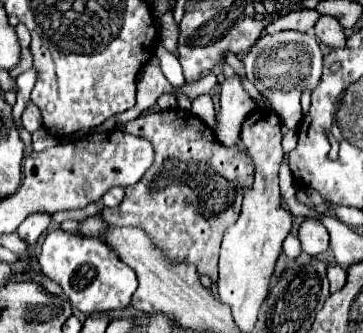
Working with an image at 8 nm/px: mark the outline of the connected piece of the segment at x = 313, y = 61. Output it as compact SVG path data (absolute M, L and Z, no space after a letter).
M279 31L273 35L267 33L257 39L257 43L241 57L241 61L245 65L245 77L259 89L261 95L265 95L271 101L271 109L275 109L275 113L281 115L285 127L295 131L303 117L299 105L301 93L307 89L313 91L321 79L323 53L319 49L319 41L313 35L301 31Z

